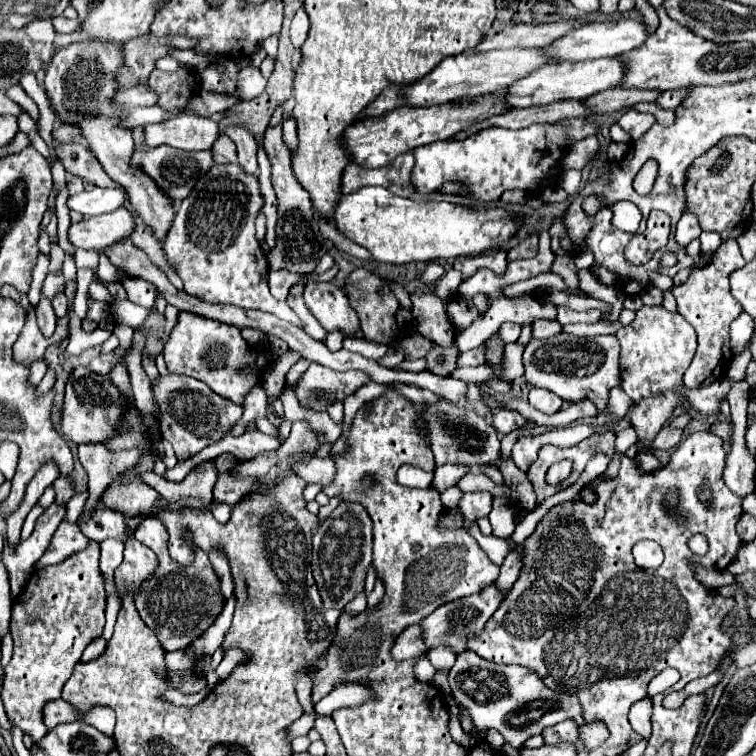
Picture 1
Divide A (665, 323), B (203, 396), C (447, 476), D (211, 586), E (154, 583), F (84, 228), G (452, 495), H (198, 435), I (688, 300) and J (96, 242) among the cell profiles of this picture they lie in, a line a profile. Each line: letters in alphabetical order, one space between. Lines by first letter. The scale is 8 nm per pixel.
A
B H
C
D E
F J
G
I

